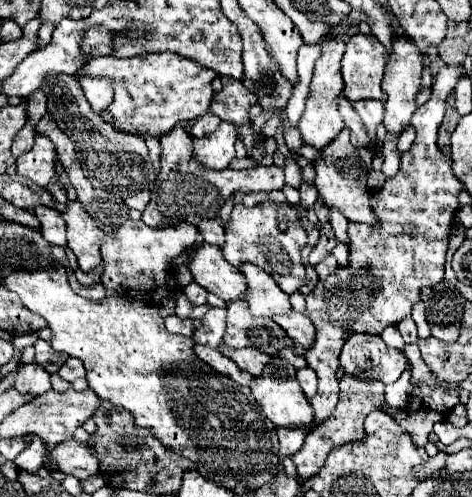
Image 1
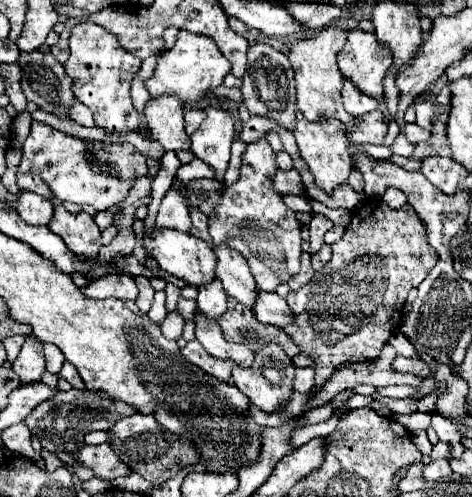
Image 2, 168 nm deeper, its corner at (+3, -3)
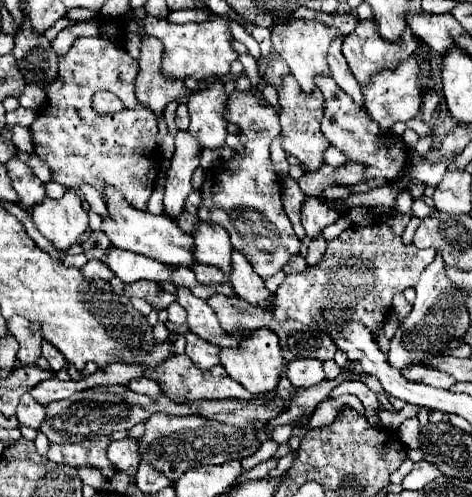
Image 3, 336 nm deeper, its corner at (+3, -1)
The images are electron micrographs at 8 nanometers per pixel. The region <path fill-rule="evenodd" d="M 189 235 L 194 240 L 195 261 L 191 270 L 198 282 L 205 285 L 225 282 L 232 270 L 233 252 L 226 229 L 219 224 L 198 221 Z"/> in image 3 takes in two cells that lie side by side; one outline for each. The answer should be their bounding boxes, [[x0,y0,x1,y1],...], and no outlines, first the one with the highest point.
[[189,221,233,278],[191,261,227,285]]

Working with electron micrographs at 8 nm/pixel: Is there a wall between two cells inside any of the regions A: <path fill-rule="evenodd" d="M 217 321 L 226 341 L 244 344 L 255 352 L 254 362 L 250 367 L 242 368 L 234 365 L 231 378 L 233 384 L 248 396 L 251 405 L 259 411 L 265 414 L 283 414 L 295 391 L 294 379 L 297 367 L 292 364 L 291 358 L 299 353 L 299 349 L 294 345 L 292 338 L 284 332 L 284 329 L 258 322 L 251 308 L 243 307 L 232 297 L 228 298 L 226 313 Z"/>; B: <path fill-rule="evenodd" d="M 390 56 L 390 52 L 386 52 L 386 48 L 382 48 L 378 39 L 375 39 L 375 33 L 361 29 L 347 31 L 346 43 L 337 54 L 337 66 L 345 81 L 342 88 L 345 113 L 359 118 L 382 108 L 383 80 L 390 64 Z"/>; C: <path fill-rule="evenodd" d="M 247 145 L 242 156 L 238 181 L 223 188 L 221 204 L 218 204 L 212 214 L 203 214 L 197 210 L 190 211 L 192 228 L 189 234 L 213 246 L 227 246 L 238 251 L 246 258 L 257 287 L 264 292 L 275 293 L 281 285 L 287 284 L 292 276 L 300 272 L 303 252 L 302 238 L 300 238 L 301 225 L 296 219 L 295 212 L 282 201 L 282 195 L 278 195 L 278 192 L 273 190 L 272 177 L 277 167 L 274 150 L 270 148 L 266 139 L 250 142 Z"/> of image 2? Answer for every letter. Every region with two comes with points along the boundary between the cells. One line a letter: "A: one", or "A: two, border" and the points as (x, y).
A: two, border (255, 353), (263, 345), (275, 342), (290, 358)
B: two, border (345, 81), (348, 80), (360, 91), (381, 102)
C: two, border (209, 215), (208, 232), (212, 240), (211, 243)

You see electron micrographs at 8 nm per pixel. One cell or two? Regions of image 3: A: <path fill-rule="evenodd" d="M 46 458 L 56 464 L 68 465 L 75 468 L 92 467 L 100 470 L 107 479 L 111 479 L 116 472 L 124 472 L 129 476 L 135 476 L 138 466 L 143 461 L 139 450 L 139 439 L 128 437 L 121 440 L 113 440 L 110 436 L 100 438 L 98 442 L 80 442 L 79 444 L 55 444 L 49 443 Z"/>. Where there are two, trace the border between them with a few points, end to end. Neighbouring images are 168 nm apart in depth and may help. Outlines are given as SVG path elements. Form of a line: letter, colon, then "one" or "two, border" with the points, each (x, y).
A: two, border (113, 441), (107, 447), (106, 454), (117, 471)

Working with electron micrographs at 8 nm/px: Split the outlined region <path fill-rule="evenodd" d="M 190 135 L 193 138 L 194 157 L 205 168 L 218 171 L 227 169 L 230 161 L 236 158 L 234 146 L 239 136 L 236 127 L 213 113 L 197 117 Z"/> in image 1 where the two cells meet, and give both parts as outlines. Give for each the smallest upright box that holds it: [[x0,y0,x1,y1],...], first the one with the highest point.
[[190,113,221,138],[193,121,238,170]]

